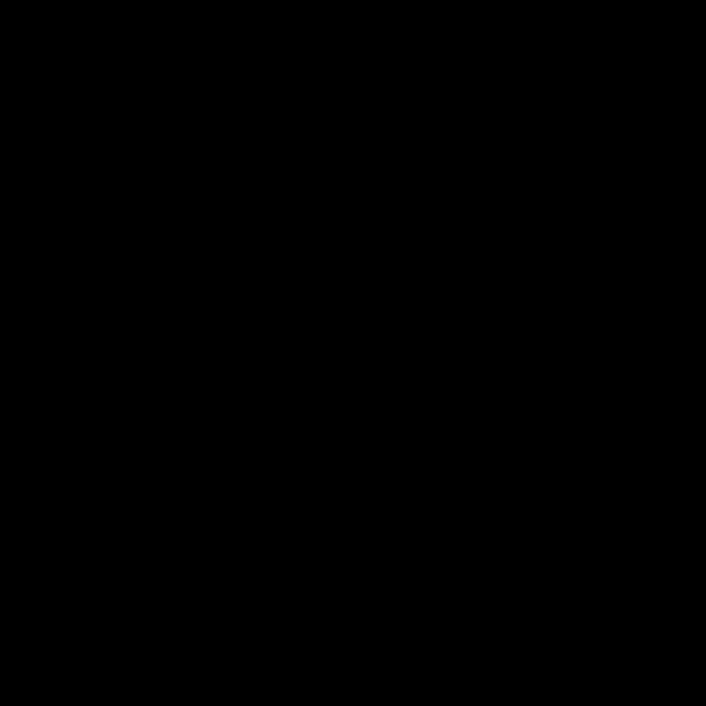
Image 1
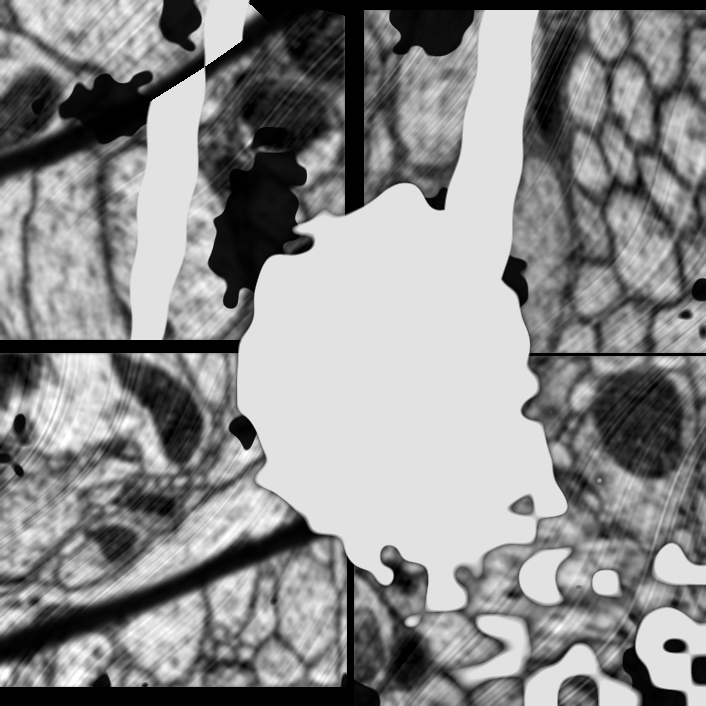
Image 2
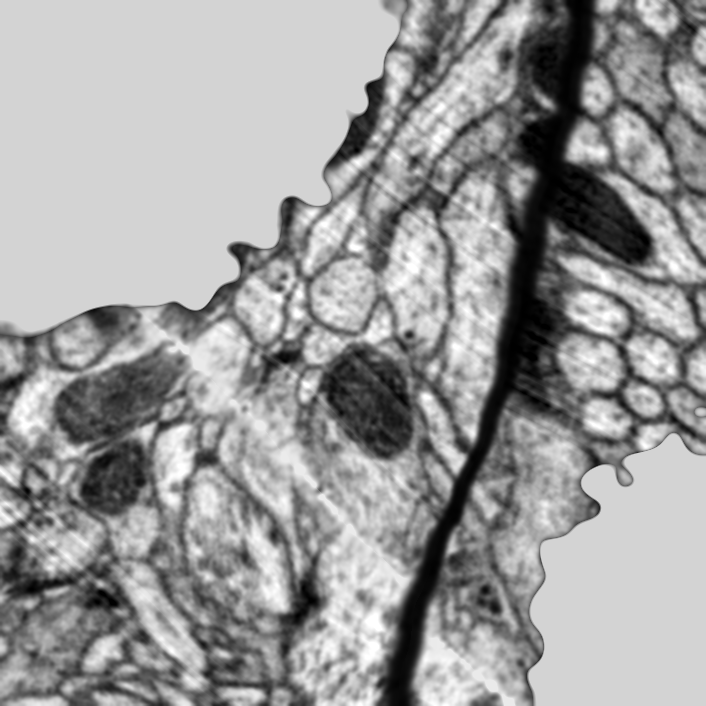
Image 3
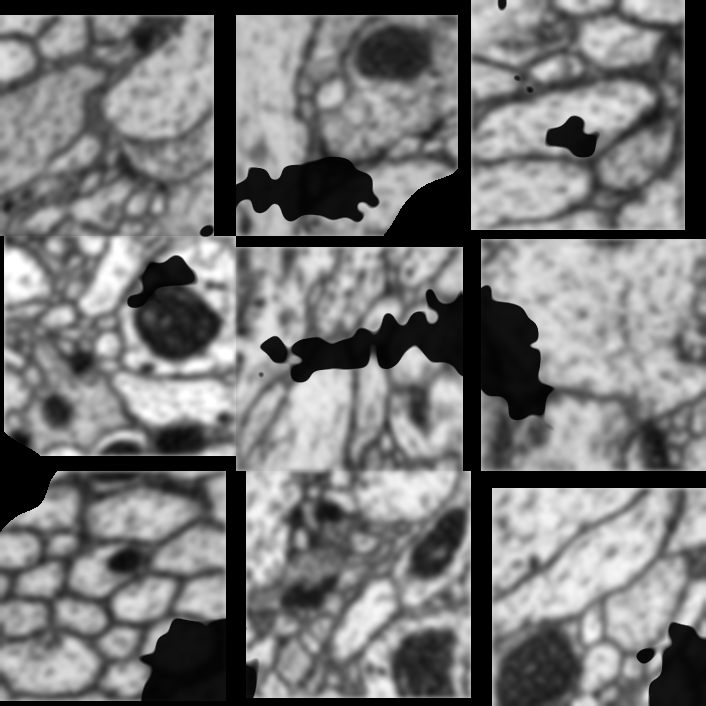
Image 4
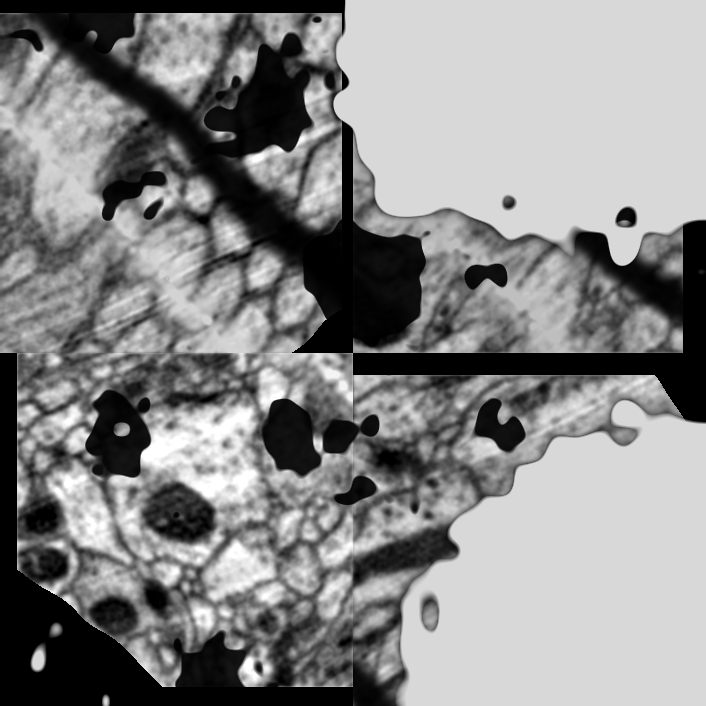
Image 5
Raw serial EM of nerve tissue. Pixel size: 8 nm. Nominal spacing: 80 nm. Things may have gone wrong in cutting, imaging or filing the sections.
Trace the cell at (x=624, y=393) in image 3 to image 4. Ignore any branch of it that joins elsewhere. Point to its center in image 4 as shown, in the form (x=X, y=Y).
(x=120, y=641)

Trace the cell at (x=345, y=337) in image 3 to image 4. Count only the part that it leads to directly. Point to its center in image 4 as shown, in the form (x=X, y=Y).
(x=599, y=664)

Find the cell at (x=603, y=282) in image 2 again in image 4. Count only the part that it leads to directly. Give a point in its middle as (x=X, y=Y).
(x=69, y=33)

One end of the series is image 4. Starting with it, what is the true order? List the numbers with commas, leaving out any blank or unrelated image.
4, 5, 2, 3

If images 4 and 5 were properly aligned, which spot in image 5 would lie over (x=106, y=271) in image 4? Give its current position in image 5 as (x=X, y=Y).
(x=237, y=579)

